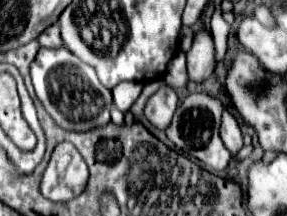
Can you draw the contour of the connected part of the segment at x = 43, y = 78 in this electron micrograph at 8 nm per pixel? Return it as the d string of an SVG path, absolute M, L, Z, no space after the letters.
M65 46L39 48L37 58L31 64L31 80L39 102L63 130L87 132L111 122L111 90L99 82L95 70L89 64L81 62Z

